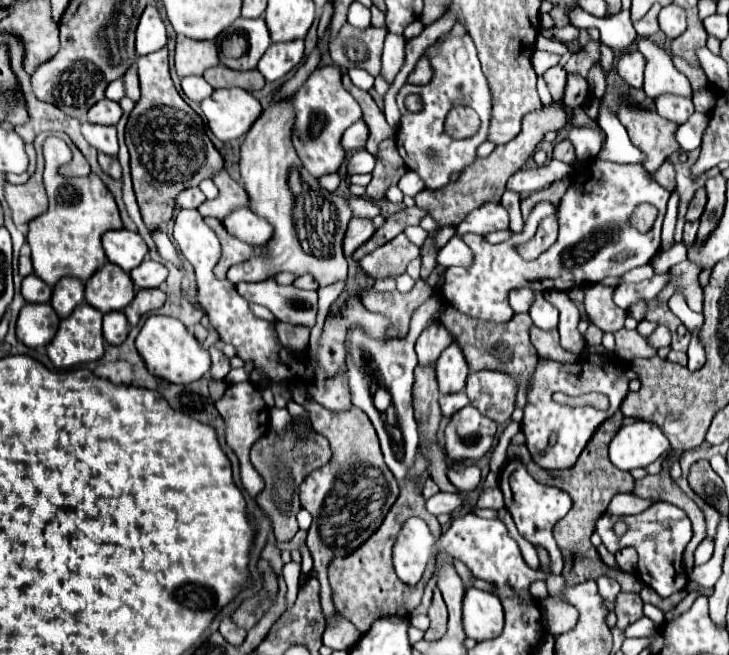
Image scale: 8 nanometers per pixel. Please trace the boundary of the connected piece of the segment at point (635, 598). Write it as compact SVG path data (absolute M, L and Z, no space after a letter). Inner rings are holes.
M620 592L616 598L618 628L628 628L632 622L642 618L642 598L634 592Z

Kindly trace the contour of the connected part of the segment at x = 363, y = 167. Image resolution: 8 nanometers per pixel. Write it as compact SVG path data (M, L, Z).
M358 150L356 154L352 154L352 158L348 160L348 174L366 174L372 172L376 166L376 158L372 154L368 154L366 150Z

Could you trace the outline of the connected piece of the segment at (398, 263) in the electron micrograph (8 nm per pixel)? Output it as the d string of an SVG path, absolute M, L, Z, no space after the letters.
M400 234L394 240L390 240L386 246L380 246L372 254L364 256L360 260L360 268L364 270L366 276L374 280L396 278L404 274L410 260L418 256L420 256L420 248L412 244L404 234Z

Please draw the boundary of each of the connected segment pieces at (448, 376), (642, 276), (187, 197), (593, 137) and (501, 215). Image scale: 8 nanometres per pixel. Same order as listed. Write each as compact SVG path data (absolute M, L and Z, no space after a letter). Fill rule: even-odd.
M452 342L436 362L436 376L442 394L460 392L466 386L468 364L458 342Z
M646 264L646 266L630 270L626 276L622 276L622 282L626 282L626 284L638 284L638 282L650 280L652 276L654 276L654 268L650 264Z
M188 188L176 196L176 208L198 208L204 200L206 198L200 188Z
M596 128L596 130L568 130L566 132L566 138L576 148L578 160L596 158L596 154L600 152L602 136L604 136L604 132L600 128Z
M488 202L468 214L468 218L456 228L458 234L476 232L480 236L486 236L496 230L508 230L510 228L510 214L500 202Z

